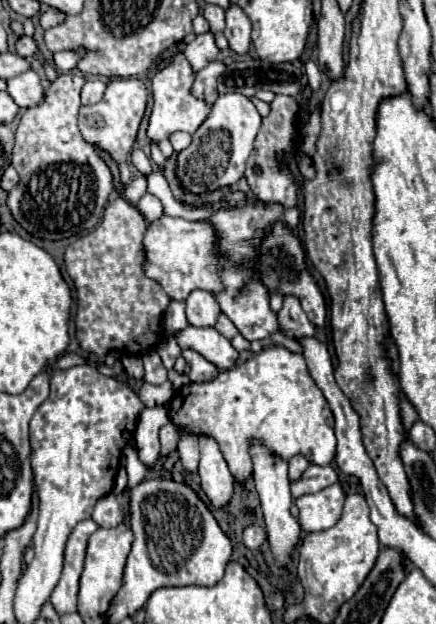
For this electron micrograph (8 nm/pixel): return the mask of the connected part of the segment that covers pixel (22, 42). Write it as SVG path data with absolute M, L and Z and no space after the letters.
M20 36L16 40L16 52L18 56L24 56L24 58L32 58L36 52L38 52L38 44L34 40L34 36Z

